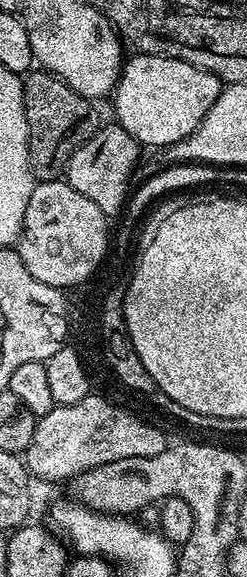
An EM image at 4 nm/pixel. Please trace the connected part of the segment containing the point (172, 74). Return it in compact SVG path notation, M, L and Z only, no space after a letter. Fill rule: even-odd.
M139 53L131 56L126 58L123 70L119 72L119 81L115 85L114 120L122 129L129 131L129 135L133 135L133 139L137 139L140 146L166 147L185 139L198 127L201 119L205 119L209 107L213 107L213 103L217 103L219 94L225 88L224 82L220 81L217 75L213 75L207 69L193 67L193 63L185 63L176 57L162 57L152 53Z

